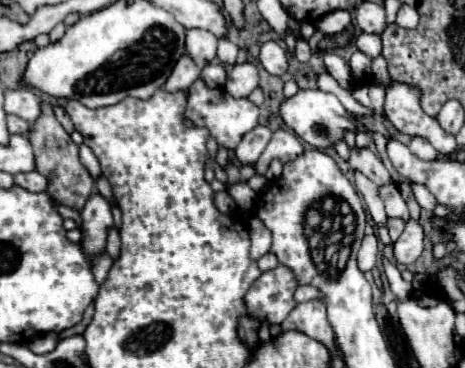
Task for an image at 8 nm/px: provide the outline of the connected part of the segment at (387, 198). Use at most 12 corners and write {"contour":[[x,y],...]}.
{"contour":[[381,186],[387,216],[409,220],[397,186]]}

